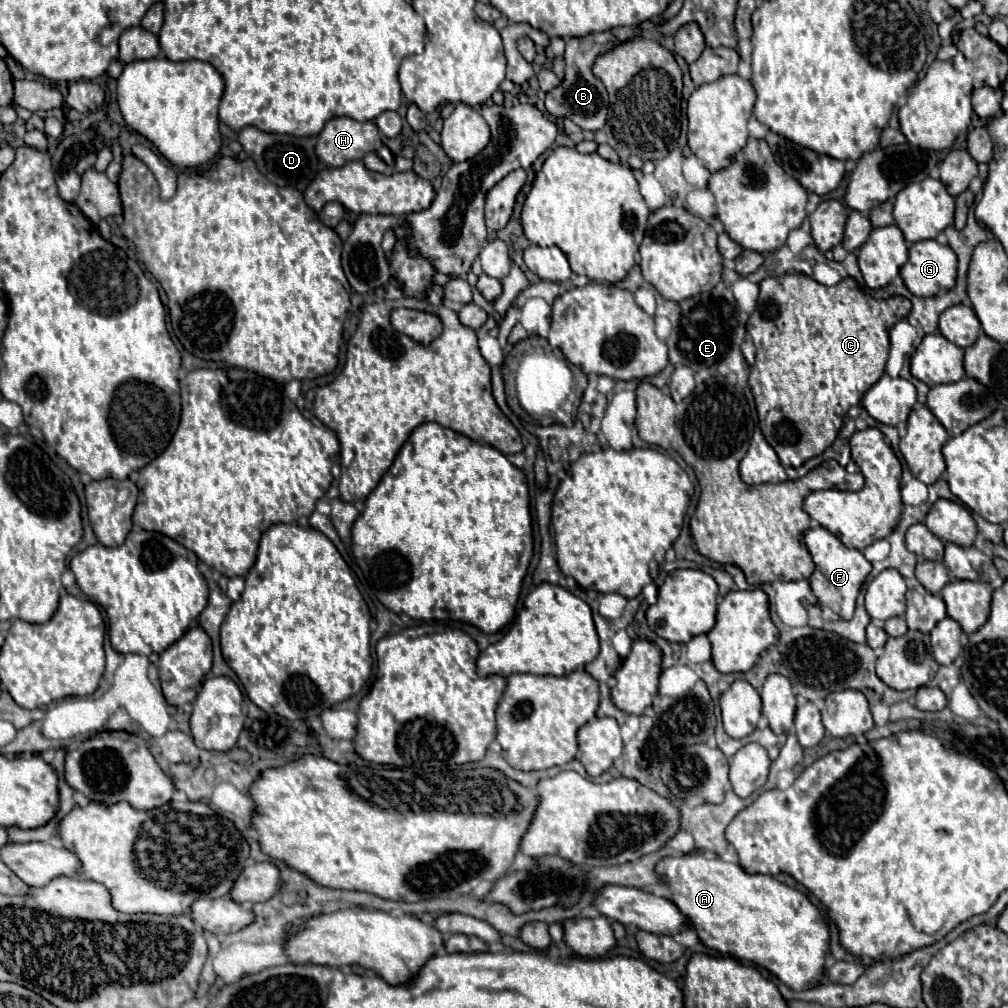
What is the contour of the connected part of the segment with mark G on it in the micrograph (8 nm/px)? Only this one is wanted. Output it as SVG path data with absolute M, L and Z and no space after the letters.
M928 239L910 245L910 257L900 269L900 277L916 297L934 297L956 285L956 271L956 253L948 245Z

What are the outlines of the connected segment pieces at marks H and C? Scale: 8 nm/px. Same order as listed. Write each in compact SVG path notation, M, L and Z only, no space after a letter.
M334 117L318 135L316 155L326 167L336 169L348 161L358 161L380 147L382 139L374 121L358 123L350 117Z
M786 273L786 287L776 277L760 281L758 305L746 325L756 345L756 363L750 367L748 385L754 395L762 435L776 449L786 469L800 467L834 443L848 409L858 405L864 393L882 377L890 349L888 333L900 319L908 317L910 307L910 301L904 297L878 301L866 295L852 277L832 287L804 273Z

